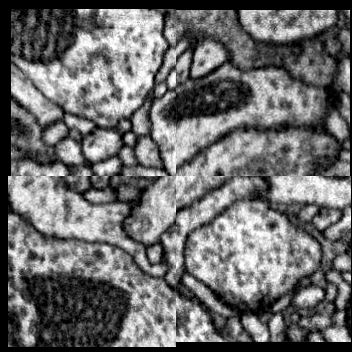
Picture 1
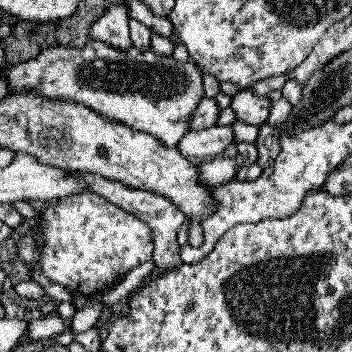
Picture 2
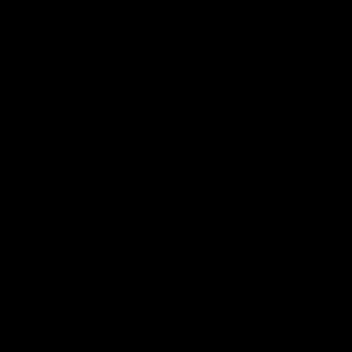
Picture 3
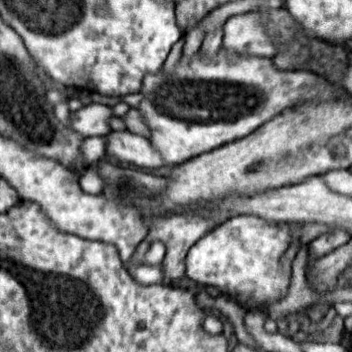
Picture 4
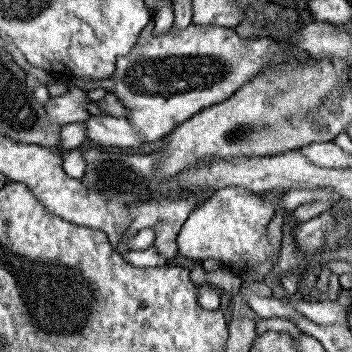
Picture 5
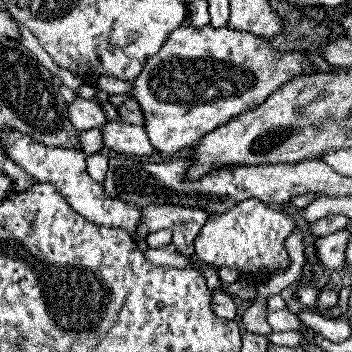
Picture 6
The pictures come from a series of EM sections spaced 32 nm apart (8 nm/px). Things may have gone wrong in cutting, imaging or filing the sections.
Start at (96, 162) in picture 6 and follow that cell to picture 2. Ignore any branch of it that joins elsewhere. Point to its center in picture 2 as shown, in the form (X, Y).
(251, 173)

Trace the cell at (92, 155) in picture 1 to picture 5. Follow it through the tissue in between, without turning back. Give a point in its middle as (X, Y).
(70, 109)

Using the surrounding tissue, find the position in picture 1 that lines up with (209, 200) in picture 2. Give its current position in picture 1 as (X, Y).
(137, 222)

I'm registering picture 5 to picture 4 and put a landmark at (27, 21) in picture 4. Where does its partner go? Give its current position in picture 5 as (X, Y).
(1, 11)

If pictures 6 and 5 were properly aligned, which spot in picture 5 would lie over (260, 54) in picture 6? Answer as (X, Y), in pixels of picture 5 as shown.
(228, 44)

